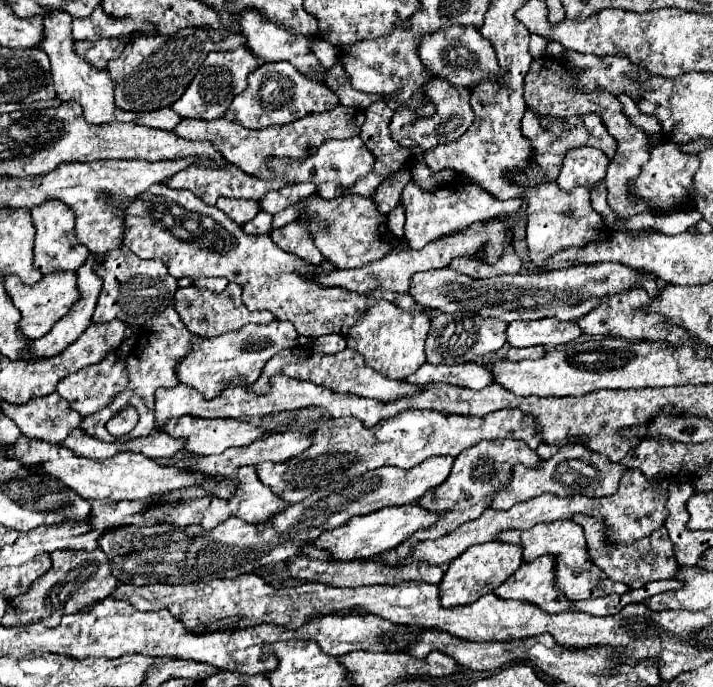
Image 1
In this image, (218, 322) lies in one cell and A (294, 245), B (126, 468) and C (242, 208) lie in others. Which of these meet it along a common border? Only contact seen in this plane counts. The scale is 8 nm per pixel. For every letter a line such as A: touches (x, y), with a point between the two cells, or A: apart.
A: apart
B: apart
C: apart

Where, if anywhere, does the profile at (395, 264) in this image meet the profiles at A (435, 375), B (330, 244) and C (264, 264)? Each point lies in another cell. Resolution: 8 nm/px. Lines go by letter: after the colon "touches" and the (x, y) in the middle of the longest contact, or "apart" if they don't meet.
A: apart
B: touches (373, 261)
C: touches (338, 286)

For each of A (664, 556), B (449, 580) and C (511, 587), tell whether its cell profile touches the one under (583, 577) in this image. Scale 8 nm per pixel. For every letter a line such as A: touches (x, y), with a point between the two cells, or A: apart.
A: touches (590, 560)
B: touches (514, 544)
C: touches (554, 574)

